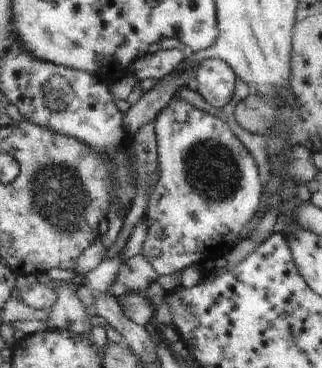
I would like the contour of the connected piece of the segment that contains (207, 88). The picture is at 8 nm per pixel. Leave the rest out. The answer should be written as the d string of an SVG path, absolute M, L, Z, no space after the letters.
M204 59L194 76L198 82L197 91L208 104L222 108L230 103L236 86L236 75L222 59Z

